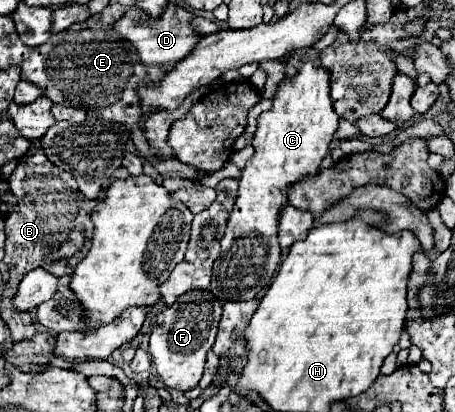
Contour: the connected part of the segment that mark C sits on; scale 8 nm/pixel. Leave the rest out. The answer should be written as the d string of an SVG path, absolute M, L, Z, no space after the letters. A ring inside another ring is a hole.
M305 61L295 77L285 77L275 91L273 107L261 113L253 135L255 155L247 161L239 179L239 195L229 215L221 239L221 257L209 291L221 301L249 301L259 297L271 283L281 263L277 241L277 215L287 203L287 185L319 171L321 159L329 153L329 143L337 131L339 117L331 103L329 71L313 61Z

